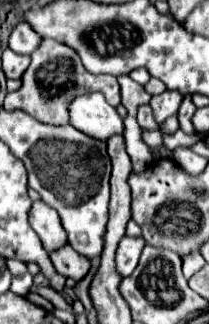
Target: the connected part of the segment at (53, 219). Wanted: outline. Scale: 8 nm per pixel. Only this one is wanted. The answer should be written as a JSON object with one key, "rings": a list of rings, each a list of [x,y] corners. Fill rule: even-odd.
{"rings":[[[42,200],[32,202],[28,220],[30,220],[30,226],[34,228],[34,232],[38,234],[38,238],[42,240],[42,246],[48,252],[50,252],[50,248],[60,248],[62,244],[68,242],[66,232],[58,220],[58,212],[54,212],[54,208],[44,204]]]}

